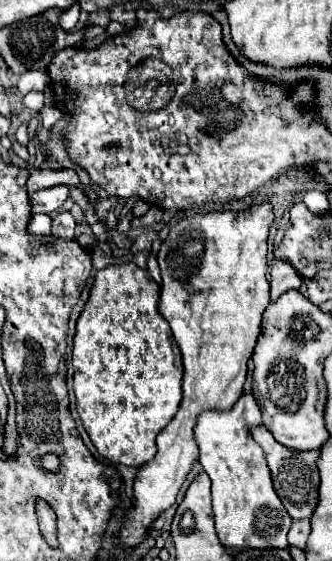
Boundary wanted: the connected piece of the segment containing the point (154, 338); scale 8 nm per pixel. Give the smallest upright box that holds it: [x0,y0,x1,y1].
[72,262,182,468]

